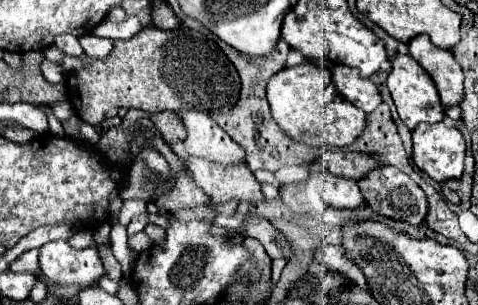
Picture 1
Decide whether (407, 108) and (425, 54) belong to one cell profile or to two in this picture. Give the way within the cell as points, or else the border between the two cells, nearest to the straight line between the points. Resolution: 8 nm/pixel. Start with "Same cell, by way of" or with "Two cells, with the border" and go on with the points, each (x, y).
Two cells, with the border (407, 53), (432, 77), (440, 97), (440, 102), (445, 107)

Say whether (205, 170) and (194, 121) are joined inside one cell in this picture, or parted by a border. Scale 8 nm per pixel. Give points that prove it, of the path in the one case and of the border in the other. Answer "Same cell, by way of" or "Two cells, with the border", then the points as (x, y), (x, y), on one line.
Two cells, with the border (188, 155), (197, 156), (200, 158), (207, 158), (210, 159), (212, 162), (217, 162), (218, 164), (224, 166), (233, 163), (245, 162)

